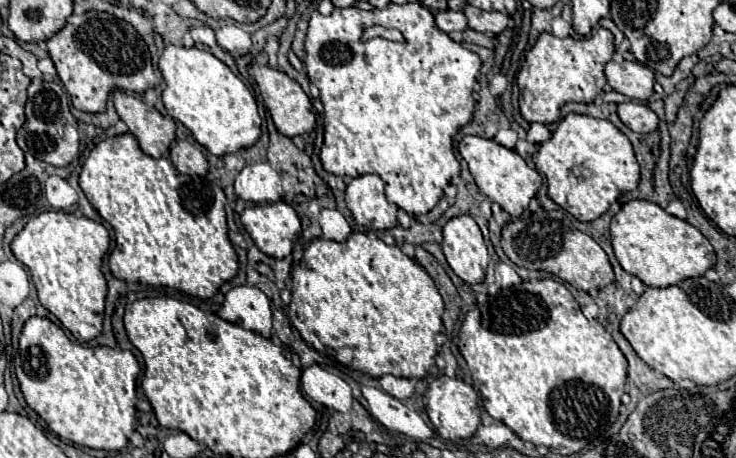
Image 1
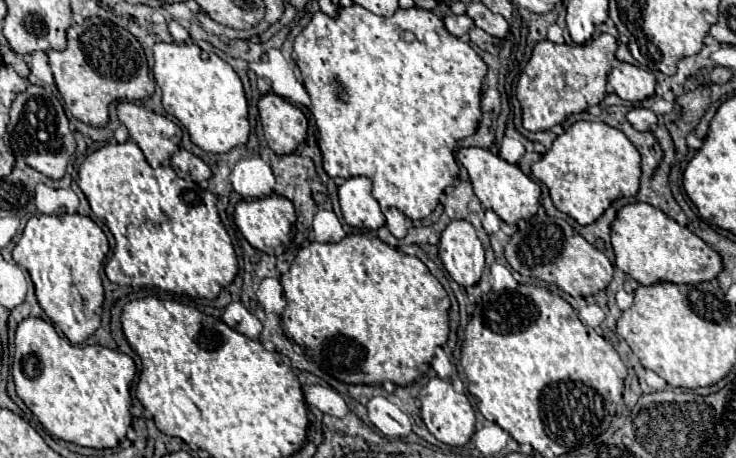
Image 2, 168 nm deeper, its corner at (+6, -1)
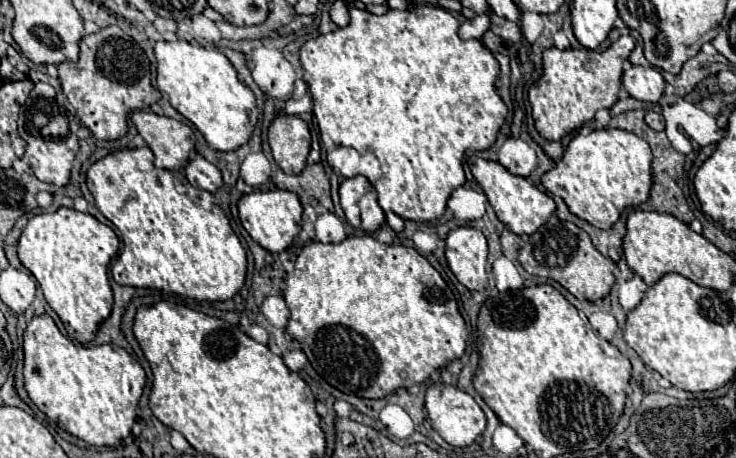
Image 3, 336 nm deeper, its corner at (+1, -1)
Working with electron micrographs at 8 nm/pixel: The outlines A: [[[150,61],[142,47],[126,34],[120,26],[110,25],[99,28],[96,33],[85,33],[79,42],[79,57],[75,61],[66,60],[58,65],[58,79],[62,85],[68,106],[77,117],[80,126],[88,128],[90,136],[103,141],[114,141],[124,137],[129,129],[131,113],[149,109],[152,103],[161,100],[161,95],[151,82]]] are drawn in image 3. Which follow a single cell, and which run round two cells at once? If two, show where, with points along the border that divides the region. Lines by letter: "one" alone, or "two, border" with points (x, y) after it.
A: one

